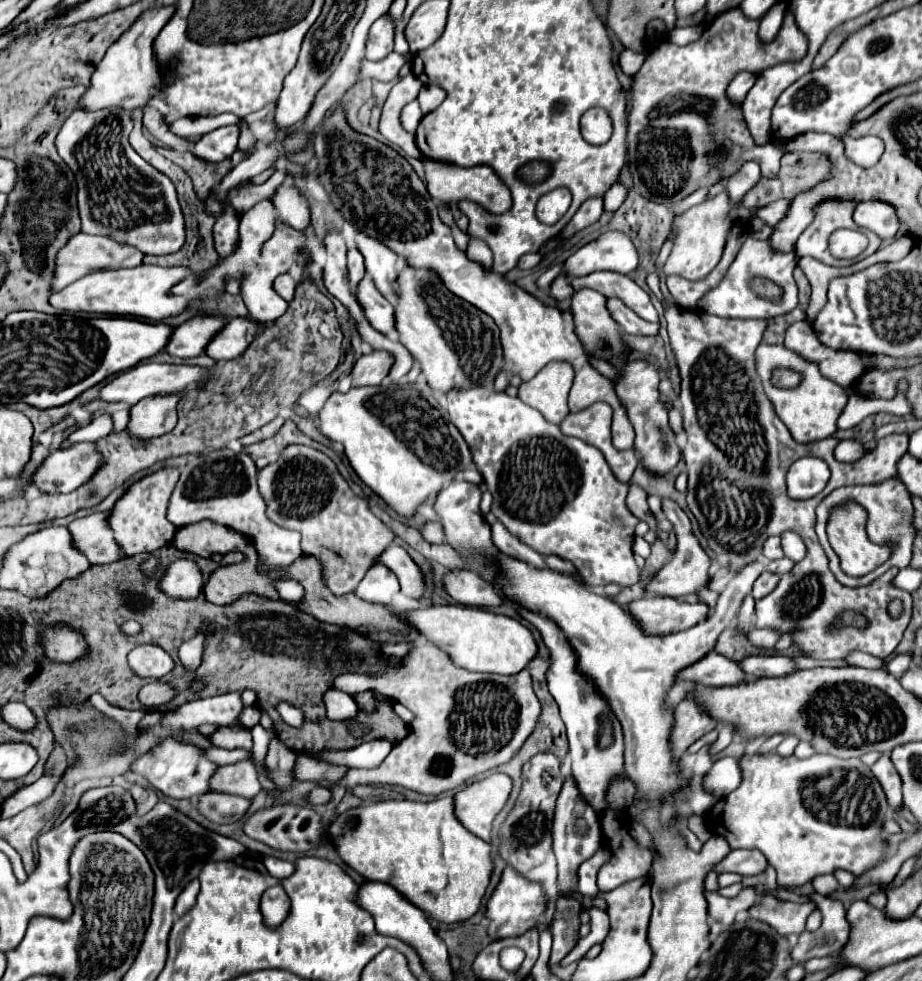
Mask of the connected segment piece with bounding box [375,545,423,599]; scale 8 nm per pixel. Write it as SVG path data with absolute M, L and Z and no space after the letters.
M389 545L379 557L377 561L379 565L385 565L387 569L391 569L401 583L401 593L407 597L421 597L423 595L423 577L419 567L411 561L411 557L407 555L407 551L399 545Z

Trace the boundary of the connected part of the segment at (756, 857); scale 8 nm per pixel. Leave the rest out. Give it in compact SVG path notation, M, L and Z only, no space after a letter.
M733 849L729 855L715 865L715 873L739 873L757 875L767 867L767 859L757 849Z

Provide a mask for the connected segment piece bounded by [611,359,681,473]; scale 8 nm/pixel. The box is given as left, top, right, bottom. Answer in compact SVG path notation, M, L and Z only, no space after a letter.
M613 359L611 361L617 369L621 369L621 381L617 381L617 393L621 403L625 403L627 407L627 415L633 423L635 429L635 451L637 455L643 459L643 465L649 471L655 473L667 473L669 469L673 469L681 457L677 445L675 445L675 435L669 429L667 423L667 411L663 409L661 401L659 401L659 373L651 363L631 363L631 361L621 361L621 359Z

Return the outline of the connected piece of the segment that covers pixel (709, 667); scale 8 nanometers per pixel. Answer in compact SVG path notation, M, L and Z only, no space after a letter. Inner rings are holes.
M709 651L705 657L701 657L699 661L691 663L689 667L677 673L677 679L695 681L697 685L703 685L703 687L733 685L733 683L741 683L741 679L745 677L747 675L741 671L741 667L735 661L715 651Z

